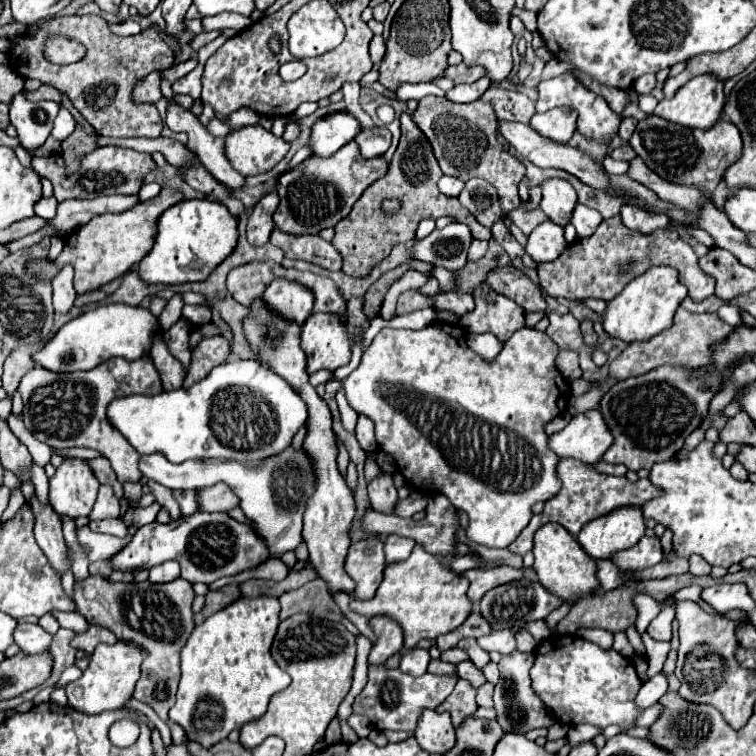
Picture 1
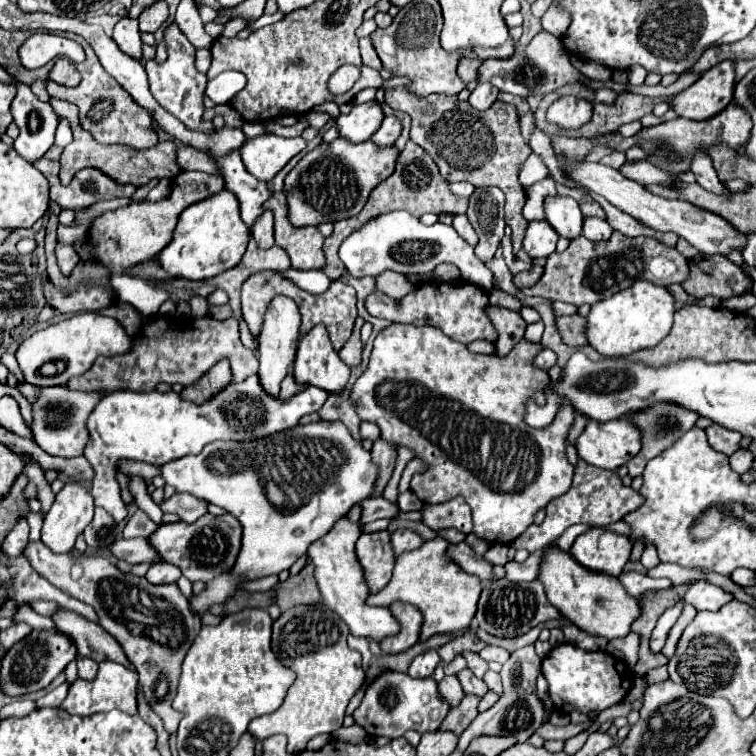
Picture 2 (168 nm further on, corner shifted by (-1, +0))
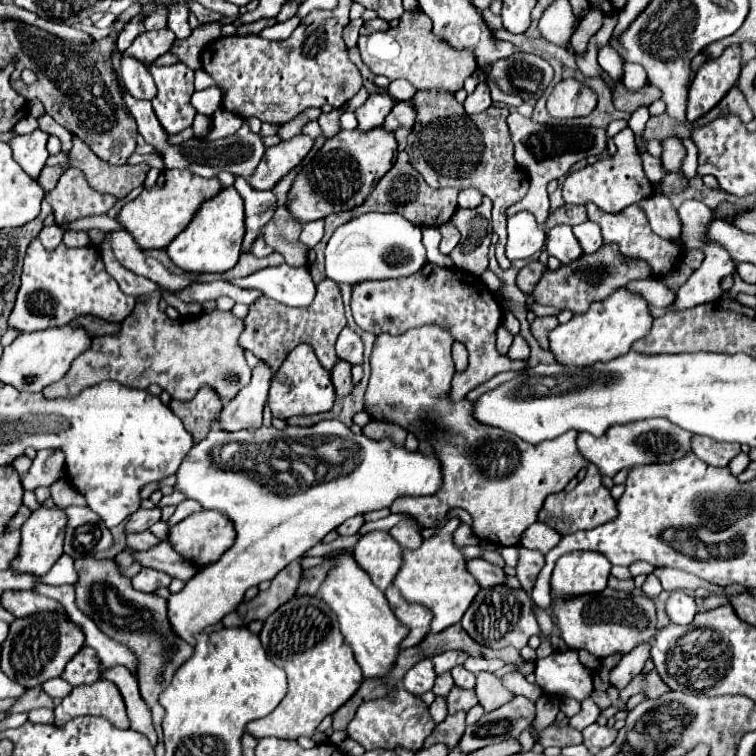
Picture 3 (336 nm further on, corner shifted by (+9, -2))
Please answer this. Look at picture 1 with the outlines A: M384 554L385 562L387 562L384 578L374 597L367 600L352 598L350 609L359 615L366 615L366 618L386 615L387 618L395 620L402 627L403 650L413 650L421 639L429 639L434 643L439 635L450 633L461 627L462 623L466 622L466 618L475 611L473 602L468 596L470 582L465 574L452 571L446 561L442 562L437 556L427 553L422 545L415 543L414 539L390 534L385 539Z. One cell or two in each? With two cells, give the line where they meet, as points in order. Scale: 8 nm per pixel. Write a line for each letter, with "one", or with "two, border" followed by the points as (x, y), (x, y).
A: two, border (416, 543), (406, 558), (387, 563)

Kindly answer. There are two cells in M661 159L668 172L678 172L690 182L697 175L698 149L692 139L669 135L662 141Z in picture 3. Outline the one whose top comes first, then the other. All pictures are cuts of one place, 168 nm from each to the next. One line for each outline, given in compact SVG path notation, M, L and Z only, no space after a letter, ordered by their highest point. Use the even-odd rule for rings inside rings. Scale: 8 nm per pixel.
M674 134L669 135L662 141L662 149L661 159L665 168L668 172L678 172L686 154L681 137Z
M681 138L682 144L685 146L685 157L682 160L678 173L690 182L697 175L698 167L698 149L692 139Z

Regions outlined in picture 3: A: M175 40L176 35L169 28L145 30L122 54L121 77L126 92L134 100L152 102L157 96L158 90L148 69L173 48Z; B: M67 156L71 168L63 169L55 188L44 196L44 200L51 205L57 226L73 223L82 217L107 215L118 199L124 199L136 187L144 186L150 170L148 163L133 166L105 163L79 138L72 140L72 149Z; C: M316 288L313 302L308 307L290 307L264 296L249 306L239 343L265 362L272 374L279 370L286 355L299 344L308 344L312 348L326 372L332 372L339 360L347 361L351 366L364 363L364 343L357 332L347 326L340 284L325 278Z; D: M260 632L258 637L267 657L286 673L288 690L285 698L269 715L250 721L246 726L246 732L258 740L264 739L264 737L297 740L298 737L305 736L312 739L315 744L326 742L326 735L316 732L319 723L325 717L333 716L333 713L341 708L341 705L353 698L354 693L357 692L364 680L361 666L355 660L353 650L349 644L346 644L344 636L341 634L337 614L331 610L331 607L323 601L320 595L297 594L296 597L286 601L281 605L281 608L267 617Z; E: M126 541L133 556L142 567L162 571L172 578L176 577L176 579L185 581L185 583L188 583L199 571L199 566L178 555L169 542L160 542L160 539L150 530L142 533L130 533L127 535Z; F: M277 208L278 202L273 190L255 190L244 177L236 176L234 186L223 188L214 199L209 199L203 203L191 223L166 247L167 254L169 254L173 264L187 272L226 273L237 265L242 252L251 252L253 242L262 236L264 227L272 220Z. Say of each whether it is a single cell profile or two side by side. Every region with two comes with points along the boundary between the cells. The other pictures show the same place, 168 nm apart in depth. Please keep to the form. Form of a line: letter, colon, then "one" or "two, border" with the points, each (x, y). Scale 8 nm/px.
A: two, border (125, 54), (138, 60), (147, 70)
B: two, border (71, 167), (79, 168), (87, 182), (96, 190), (113, 194), (118, 198)
C: two, border (346, 326), (338, 334), (334, 346), (339, 359)
D: one
E: two, border (160, 542), (147, 550), (132, 550)
F: two, border (234, 185), (234, 188), (240, 194), (244, 206), (245, 231), (241, 243), (242, 251)

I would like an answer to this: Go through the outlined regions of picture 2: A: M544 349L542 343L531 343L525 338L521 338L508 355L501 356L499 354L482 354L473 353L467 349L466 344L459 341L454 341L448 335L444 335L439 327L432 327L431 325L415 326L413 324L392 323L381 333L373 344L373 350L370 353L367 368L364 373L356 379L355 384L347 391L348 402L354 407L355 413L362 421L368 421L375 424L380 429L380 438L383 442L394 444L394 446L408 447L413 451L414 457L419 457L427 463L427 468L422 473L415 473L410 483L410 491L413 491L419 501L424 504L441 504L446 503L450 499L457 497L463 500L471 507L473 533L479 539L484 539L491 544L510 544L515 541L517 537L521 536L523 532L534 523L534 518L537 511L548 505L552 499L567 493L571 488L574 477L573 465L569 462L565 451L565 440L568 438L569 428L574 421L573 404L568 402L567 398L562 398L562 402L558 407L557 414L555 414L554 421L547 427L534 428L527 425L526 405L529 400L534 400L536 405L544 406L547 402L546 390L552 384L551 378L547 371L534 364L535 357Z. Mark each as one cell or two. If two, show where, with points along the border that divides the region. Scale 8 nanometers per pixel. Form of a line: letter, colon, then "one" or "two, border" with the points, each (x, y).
A: one

